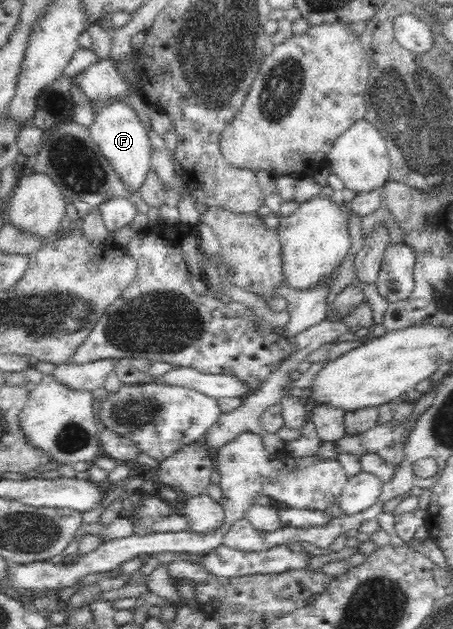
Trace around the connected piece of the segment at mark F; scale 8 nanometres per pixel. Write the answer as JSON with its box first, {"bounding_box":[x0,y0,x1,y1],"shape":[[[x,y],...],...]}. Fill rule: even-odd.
{"bounding_box":[89,101,154,200],"shape":[[[114,101],[114,103],[103,106],[98,105],[94,124],[89,128],[89,131],[95,146],[100,149],[126,192],[131,195],[133,200],[139,197],[138,194],[147,179],[147,175],[152,171],[151,157],[154,149],[144,125],[134,109],[121,101]]]}

